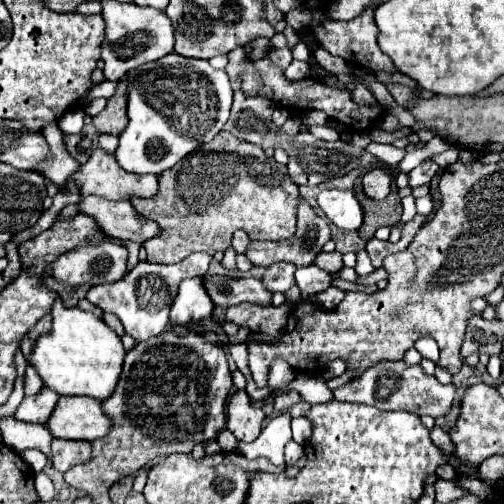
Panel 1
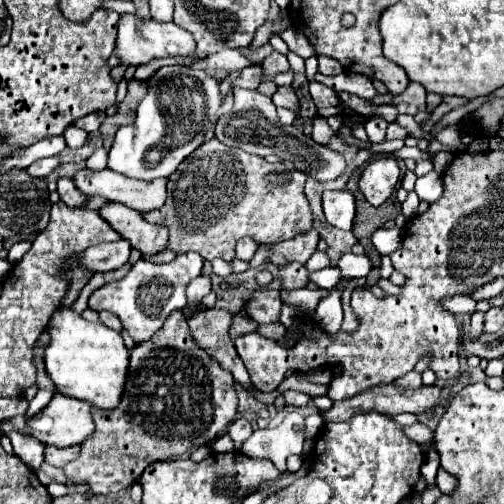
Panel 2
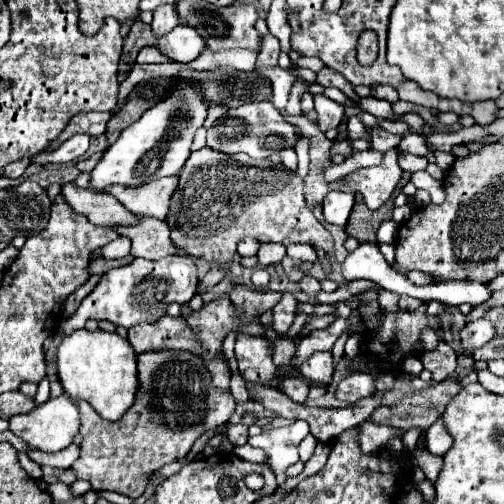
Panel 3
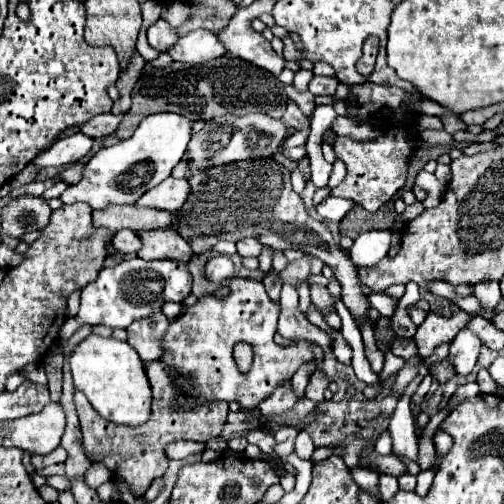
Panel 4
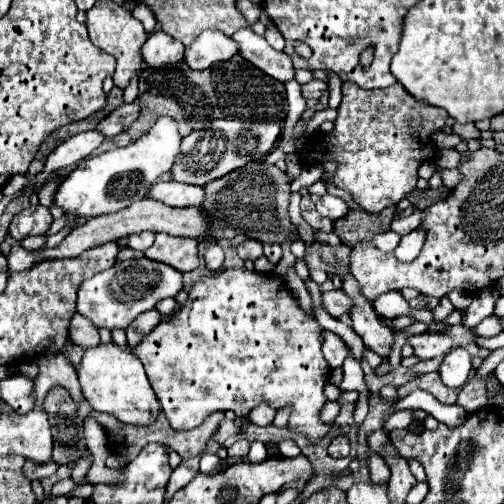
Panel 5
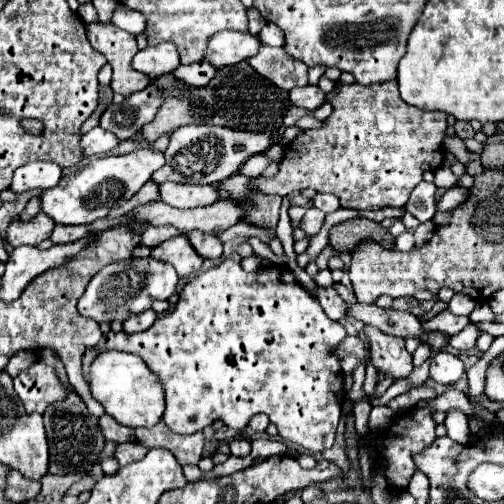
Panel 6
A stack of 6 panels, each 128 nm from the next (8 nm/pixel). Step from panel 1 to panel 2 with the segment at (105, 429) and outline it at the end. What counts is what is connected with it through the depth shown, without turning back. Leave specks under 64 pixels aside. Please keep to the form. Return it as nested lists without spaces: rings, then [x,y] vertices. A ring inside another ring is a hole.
[[[56,392],[44,412],[28,418],[28,432],[42,444],[58,448],[82,444],[96,428],[90,408],[88,402]]]

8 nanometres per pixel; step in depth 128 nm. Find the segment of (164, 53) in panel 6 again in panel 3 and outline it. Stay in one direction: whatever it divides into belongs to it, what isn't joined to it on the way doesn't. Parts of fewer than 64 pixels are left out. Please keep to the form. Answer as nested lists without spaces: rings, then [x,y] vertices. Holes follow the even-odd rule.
[[[162,4],[154,10],[154,20],[152,20],[152,30],[154,36],[162,36],[170,32],[174,26],[178,26],[178,14],[172,4]]]

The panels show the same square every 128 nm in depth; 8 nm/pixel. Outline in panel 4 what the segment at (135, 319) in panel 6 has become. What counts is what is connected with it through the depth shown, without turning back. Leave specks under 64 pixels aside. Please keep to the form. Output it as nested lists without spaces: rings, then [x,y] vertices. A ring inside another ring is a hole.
[[[156,312],[126,328],[128,344],[138,352],[142,362],[158,360],[164,354],[162,344],[164,344],[164,332],[168,330],[168,326],[170,326],[170,320],[162,312]]]

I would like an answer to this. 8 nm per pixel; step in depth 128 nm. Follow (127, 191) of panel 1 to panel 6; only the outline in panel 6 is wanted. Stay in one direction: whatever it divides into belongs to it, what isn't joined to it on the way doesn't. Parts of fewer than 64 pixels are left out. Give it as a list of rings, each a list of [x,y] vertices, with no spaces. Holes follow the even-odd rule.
[[[164,182],[160,184],[160,200],[174,206],[174,208],[196,208],[208,206],[216,202],[218,194],[214,186],[200,186],[200,184],[176,184]]]

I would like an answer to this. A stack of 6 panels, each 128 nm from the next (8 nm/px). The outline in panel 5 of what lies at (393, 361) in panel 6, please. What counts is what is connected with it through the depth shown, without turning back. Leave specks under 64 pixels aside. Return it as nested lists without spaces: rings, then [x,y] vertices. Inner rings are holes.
[[[350,272],[342,274],[342,290],[354,302],[350,312],[354,332],[364,340],[364,346],[368,346],[372,352],[380,356],[388,356],[394,340],[394,332],[380,322],[378,314],[372,308],[372,302],[360,296],[360,286],[356,284],[356,278],[350,276]]]

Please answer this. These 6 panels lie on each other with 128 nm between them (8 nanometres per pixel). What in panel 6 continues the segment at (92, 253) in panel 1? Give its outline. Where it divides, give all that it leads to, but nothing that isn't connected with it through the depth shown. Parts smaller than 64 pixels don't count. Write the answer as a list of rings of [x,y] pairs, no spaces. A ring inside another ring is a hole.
[[[150,226],[150,228],[146,228],[146,230],[140,234],[140,246],[154,248],[154,246],[158,246],[160,242],[164,242],[164,240],[168,240],[168,238],[172,238],[172,236],[178,236],[178,234],[180,234],[180,232],[178,232],[176,228],[172,228],[172,226],[162,226],[162,228]]]

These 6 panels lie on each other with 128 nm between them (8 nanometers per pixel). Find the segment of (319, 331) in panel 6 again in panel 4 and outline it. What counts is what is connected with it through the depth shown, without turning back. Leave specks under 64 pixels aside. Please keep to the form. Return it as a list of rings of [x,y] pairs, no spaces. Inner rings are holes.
[[[234,278],[228,286],[230,294],[226,298],[206,294],[182,316],[172,320],[164,338],[162,362],[192,380],[194,396],[210,402],[236,400],[244,410],[250,410],[270,396],[278,384],[292,378],[298,366],[312,360],[314,354],[310,352],[308,342],[296,342],[290,346],[274,342],[280,306],[268,298],[262,282]],[[236,342],[248,342],[254,348],[254,364],[248,374],[242,374],[232,358]]]

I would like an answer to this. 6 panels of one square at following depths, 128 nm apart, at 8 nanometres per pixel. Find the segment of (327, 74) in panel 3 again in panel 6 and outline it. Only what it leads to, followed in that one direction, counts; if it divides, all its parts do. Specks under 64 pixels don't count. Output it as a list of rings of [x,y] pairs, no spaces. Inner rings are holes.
[[[310,84],[290,90],[290,102],[292,102],[294,106],[302,106],[302,108],[310,108],[310,110],[322,106],[324,98],[326,98],[326,94],[320,92],[320,88],[310,86]]]

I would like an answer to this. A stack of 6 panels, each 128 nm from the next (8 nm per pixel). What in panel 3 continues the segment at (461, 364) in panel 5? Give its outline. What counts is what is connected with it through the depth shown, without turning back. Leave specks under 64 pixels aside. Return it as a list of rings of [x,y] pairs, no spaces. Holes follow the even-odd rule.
[[[478,318],[474,322],[468,322],[460,334],[464,356],[470,356],[472,350],[478,350],[488,340],[494,338],[496,328],[492,328],[492,322],[488,318]]]

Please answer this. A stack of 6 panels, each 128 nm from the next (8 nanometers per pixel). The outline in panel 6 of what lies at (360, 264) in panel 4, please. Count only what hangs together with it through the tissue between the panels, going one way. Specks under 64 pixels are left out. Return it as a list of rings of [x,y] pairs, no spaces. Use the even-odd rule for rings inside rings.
[[[404,232],[404,234],[400,234],[394,240],[394,250],[398,250],[398,252],[408,252],[412,248],[414,248],[414,236],[412,236],[412,232]]]

